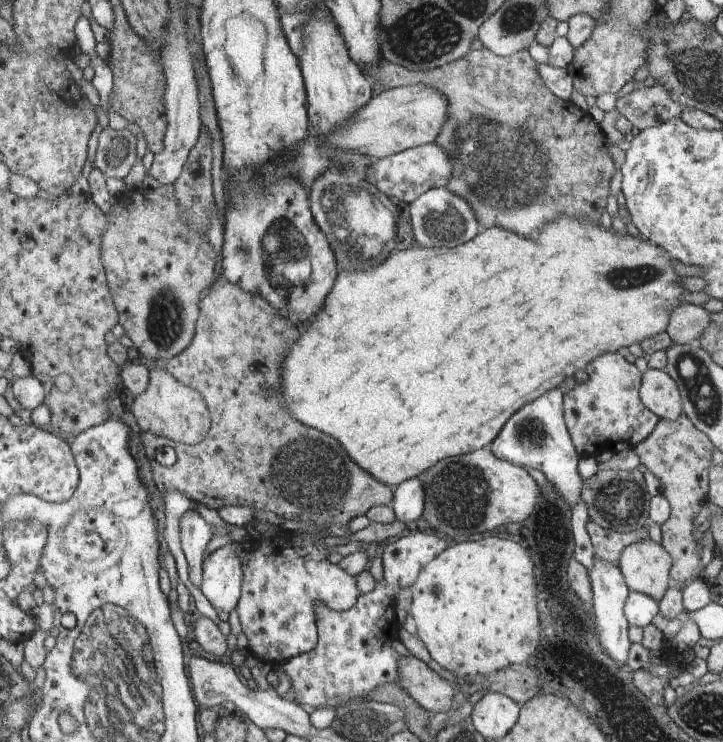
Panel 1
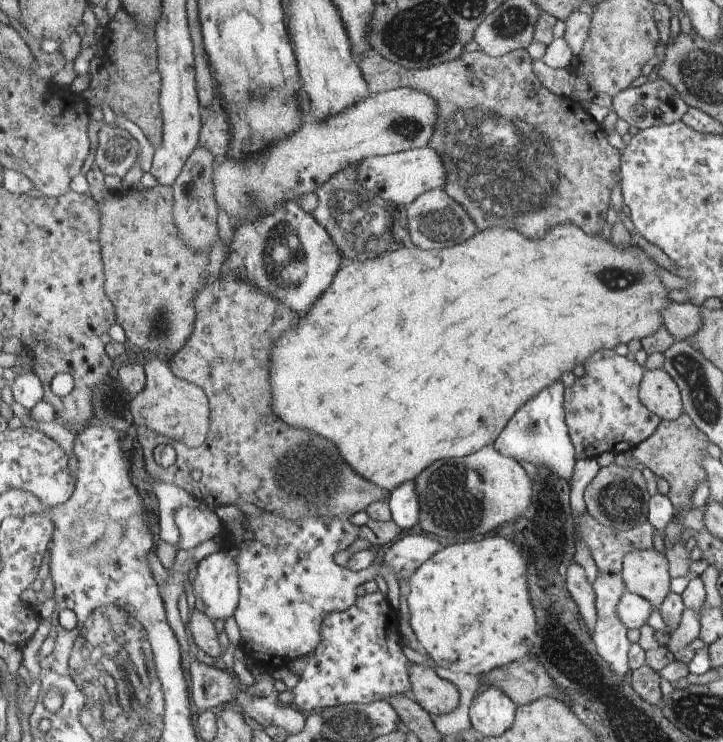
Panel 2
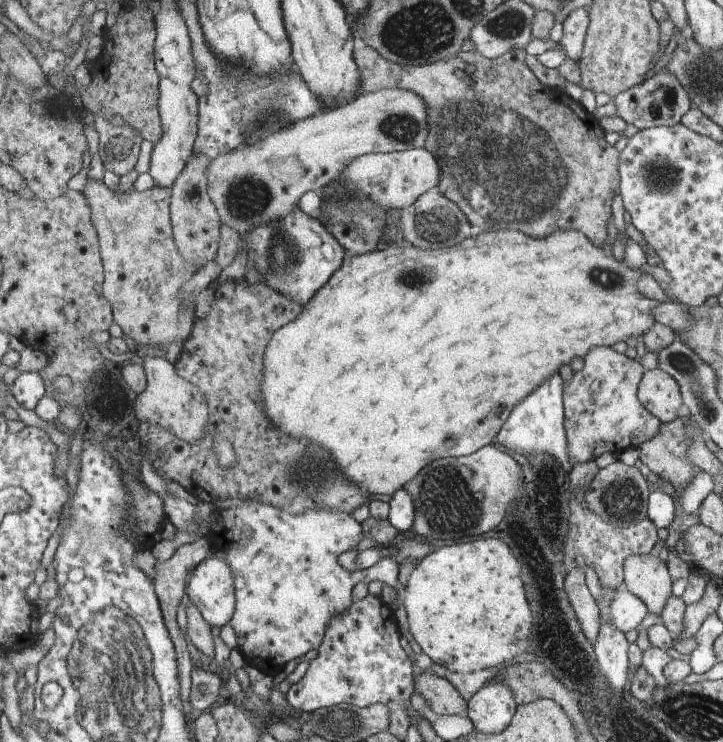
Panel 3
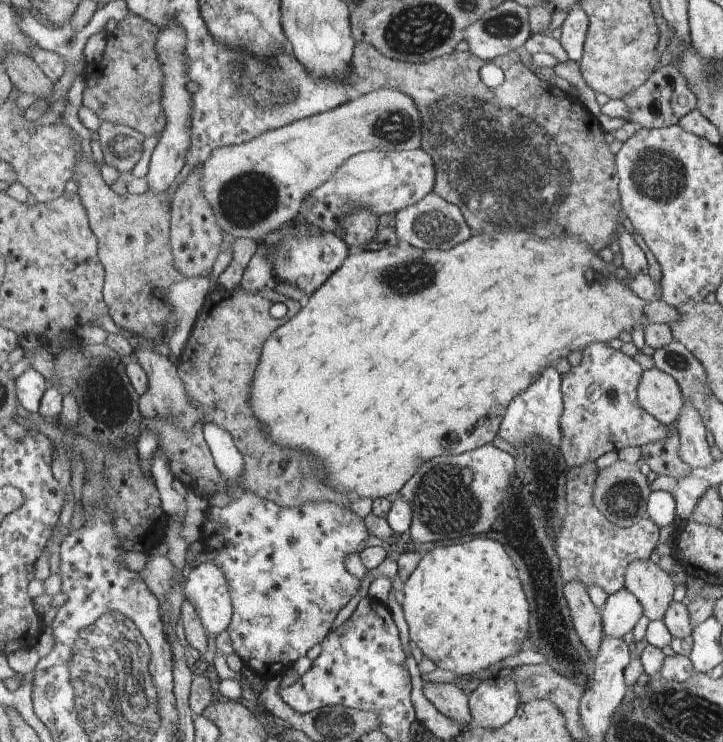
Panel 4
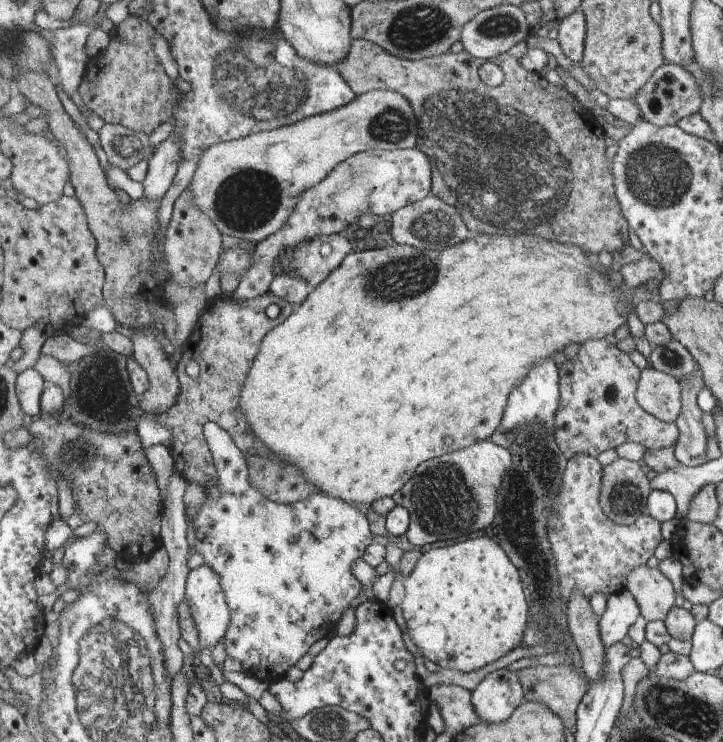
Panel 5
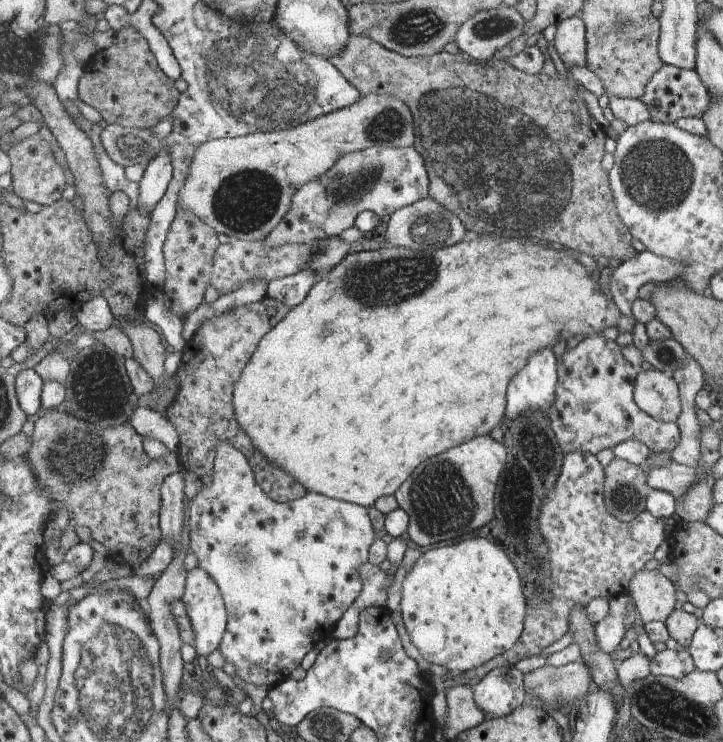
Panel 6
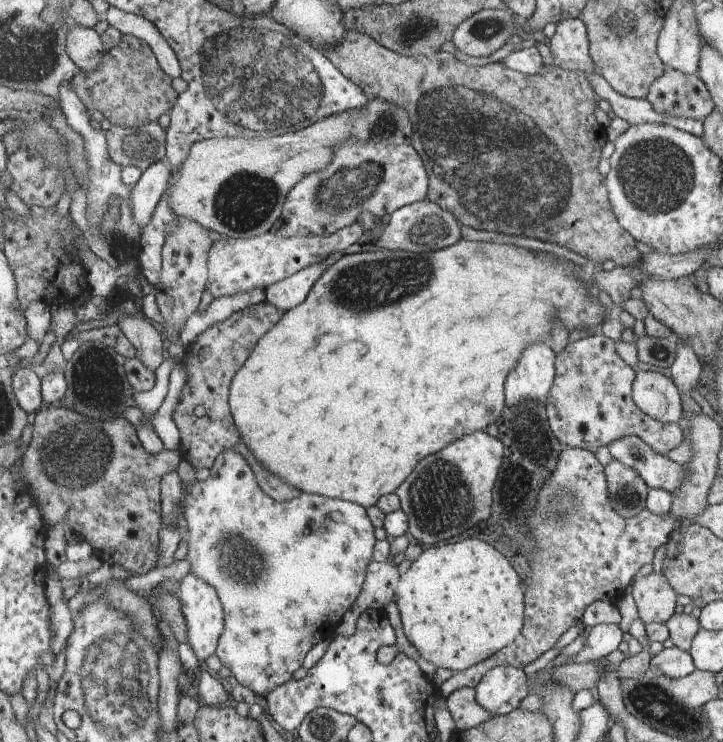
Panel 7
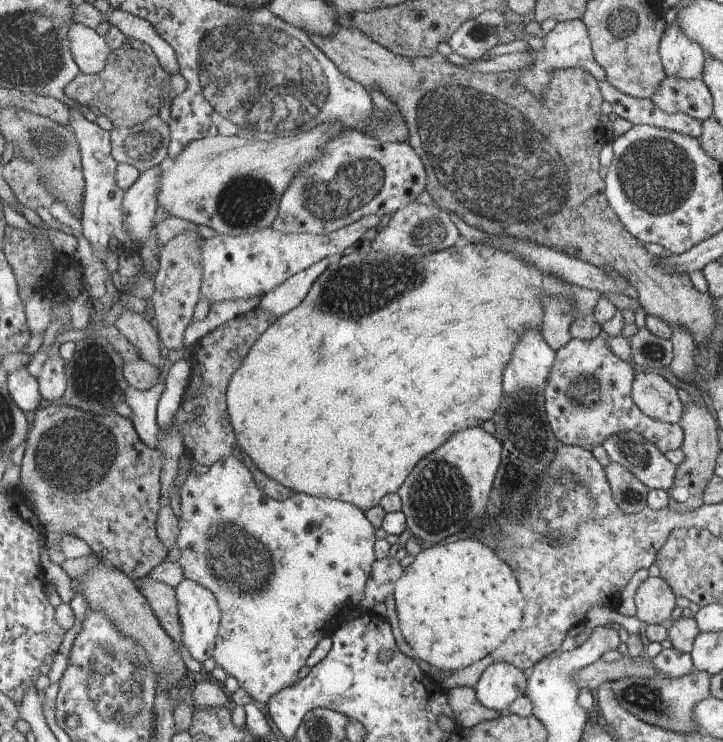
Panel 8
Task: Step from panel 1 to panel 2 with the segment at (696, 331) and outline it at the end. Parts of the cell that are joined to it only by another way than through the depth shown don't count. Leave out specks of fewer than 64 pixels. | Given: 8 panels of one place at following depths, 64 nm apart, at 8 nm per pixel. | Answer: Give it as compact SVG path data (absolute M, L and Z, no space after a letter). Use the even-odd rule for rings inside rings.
M673 303L663 311L665 326L669 334L675 337L676 341L690 341L705 322L703 321L703 307L693 303Z

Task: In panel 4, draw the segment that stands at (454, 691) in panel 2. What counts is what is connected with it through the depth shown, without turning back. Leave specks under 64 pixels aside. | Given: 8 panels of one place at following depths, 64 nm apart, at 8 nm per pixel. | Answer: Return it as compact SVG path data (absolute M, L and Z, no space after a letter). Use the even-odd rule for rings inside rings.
M424 682L424 696L447 718L459 724L473 725L471 699L455 683Z

